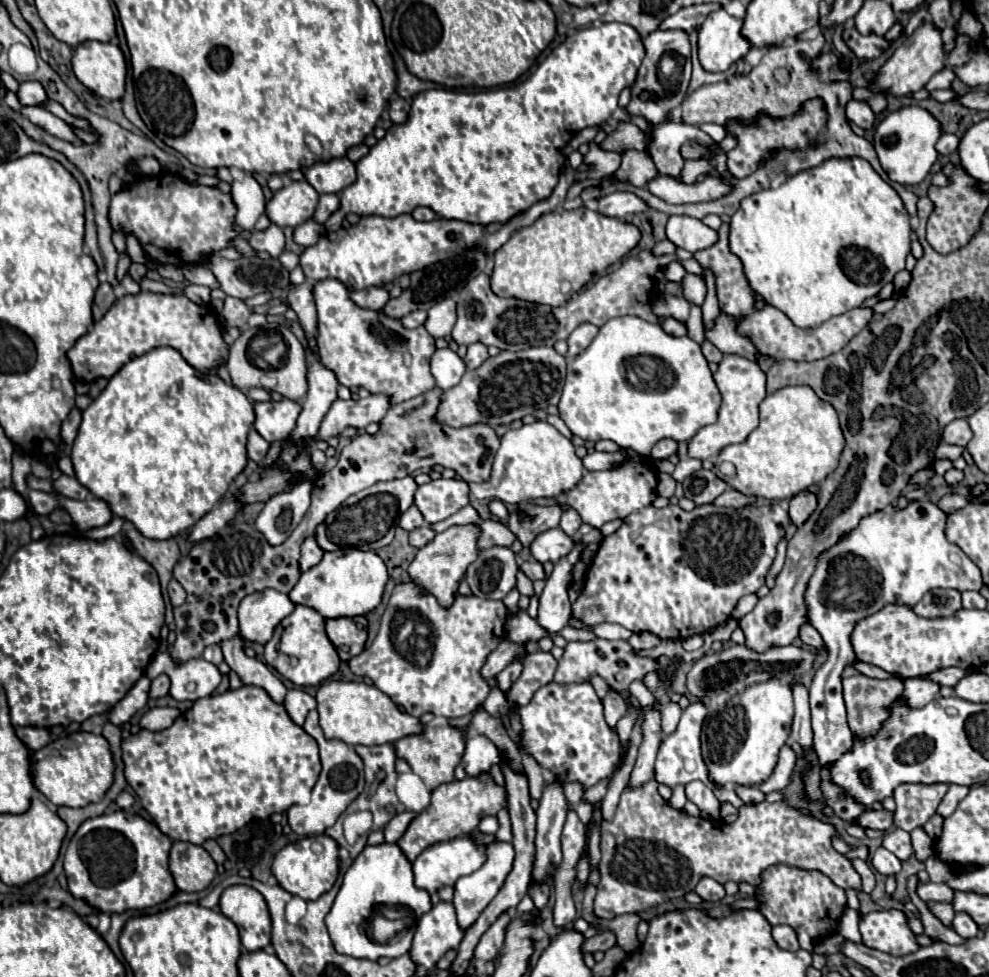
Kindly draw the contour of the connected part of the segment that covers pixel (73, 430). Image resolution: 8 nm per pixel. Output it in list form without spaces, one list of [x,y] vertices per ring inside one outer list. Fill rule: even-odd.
[[[73,408],[71,414],[67,416],[67,420],[61,424],[61,440],[63,440],[67,446],[73,444],[73,440],[75,440],[75,436],[77,436],[79,424],[81,424],[81,412],[79,412],[77,408]]]

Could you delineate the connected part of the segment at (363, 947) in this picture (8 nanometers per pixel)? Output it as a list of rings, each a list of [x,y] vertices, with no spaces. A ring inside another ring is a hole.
[[[383,842],[377,846],[365,846],[363,852],[353,860],[351,868],[343,878],[343,886],[335,896],[333,908],[325,918],[325,924],[333,940],[333,946],[339,954],[347,954],[353,958],[367,958],[367,960],[377,960],[381,956],[397,958],[409,952],[413,942],[413,932],[417,928],[417,920],[425,912],[429,912],[431,906],[433,904],[429,892],[413,884],[413,866],[407,860],[407,856],[401,852],[397,844]],[[369,910],[371,910],[371,918],[375,914],[381,914],[383,918],[389,920],[397,920],[403,916],[407,918],[407,928],[401,930],[393,940],[379,944],[371,938]]]

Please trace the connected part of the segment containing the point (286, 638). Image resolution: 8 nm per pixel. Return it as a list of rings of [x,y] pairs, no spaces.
[[[295,606],[295,610],[285,620],[281,620],[273,638],[265,644],[263,655],[267,666],[297,686],[317,686],[331,678],[341,664],[337,650],[325,634],[325,618],[309,606]]]

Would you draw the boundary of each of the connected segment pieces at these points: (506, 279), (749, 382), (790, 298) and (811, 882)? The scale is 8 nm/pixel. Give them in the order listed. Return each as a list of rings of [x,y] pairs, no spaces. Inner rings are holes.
[[[585,206],[543,214],[537,222],[513,234],[495,252],[491,288],[497,296],[561,306],[567,300],[559,288],[563,280],[569,280],[573,284],[573,292],[577,292],[593,278],[593,274],[607,270],[611,264],[627,256],[637,246],[639,238],[641,232],[637,226],[603,216],[601,212],[593,212]]]
[[[723,356],[713,378],[721,392],[721,406],[719,406],[717,422],[701,428],[689,442],[689,456],[699,458],[699,460],[717,456],[725,446],[745,440],[759,424],[759,404],[767,394],[765,372],[759,368],[757,362],[745,360],[743,356]]]
[[[829,158],[823,164],[809,168],[809,170],[801,170],[795,176],[787,178],[783,184],[779,186],[771,186],[767,190],[759,190],[747,198],[741,200],[739,210],[735,212],[733,220],[731,220],[731,232],[729,232],[729,248],[731,252],[741,260],[743,264],[743,272],[745,278],[749,282],[749,286],[761,294],[765,298],[767,304],[779,308],[783,314],[787,314],[787,318],[799,326],[799,328],[813,328],[823,324],[825,320],[845,314],[857,306],[861,306],[867,298],[877,296],[879,290],[887,284],[893,282],[895,274],[905,270],[905,258],[911,254],[911,224],[909,224],[909,214],[905,210],[903,200],[899,198],[899,194],[871,168],[871,164],[863,158]]]
[[[783,864],[767,868],[761,876],[761,884],[756,889],[757,893],[754,897],[763,900],[761,914],[767,918],[767,922],[771,926],[787,924],[795,928],[801,940],[801,948],[809,952],[813,950],[813,940],[821,940],[837,930],[835,922],[841,918],[841,912],[847,906],[845,890],[835,886],[821,872],[805,872]]]

